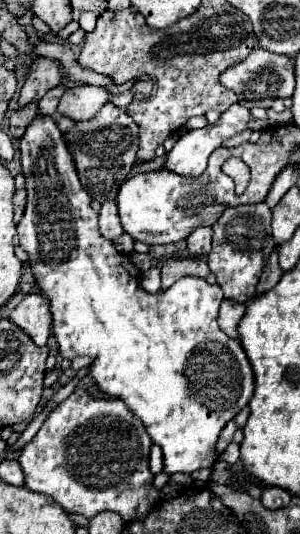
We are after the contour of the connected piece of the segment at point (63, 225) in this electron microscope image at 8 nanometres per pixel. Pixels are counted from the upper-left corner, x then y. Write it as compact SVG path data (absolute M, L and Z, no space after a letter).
M37 114L33 118L33 122L27 126L23 138L21 138L21 164L23 164L23 176L27 180L27 206L23 212L21 222L17 224L17 236L19 236L19 244L21 248L29 254L29 264L33 270L33 276L37 280L39 290L49 298L51 302L51 312L53 312L53 334L57 338L57 346L59 346L59 354L61 358L79 358L79 356L89 356L93 362L89 366L89 376L95 380L95 384L99 386L99 390L103 390L109 396L121 398L127 408L143 422L147 434L151 436L153 444L161 446L163 450L163 472L165 474L175 474L175 472L185 472L191 474L199 468L211 468L217 460L215 456L215 442L219 438L219 432L223 430L223 426L235 418L235 414L239 410L243 410L247 406L247 402L251 400L253 394L253 374L251 374L251 364L247 362L247 356L243 354L243 348L239 346L239 340L229 338L225 332L221 332L221 328L217 326L217 308L223 300L223 290L219 288L219 284L209 284L207 280L199 278L199 276L183 276L179 278L171 288L167 290L159 290L155 294L143 290L139 286L139 272L135 268L135 264L121 252L117 252L117 248L113 246L111 240L103 238L99 234L99 224L97 224L97 214L91 208L91 198L85 192L85 188L81 186L79 178L77 178L77 170L75 170L75 162L73 162L73 154L67 148L67 142L63 138L63 132L59 128L59 124L51 118L51 116L43 116Z

